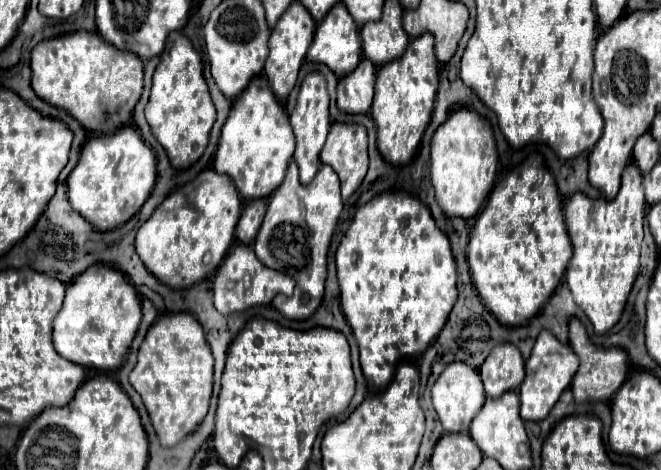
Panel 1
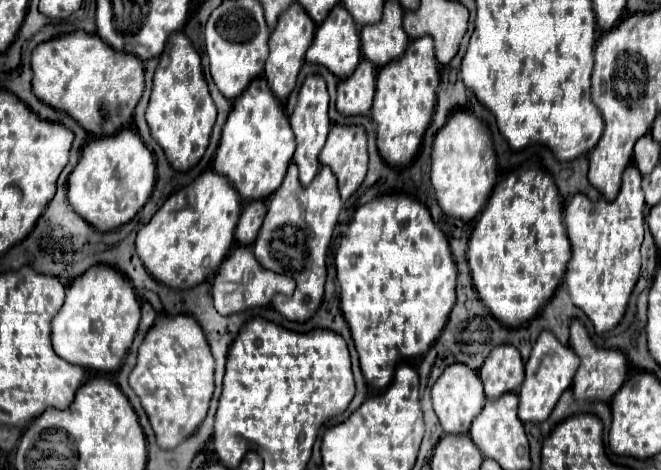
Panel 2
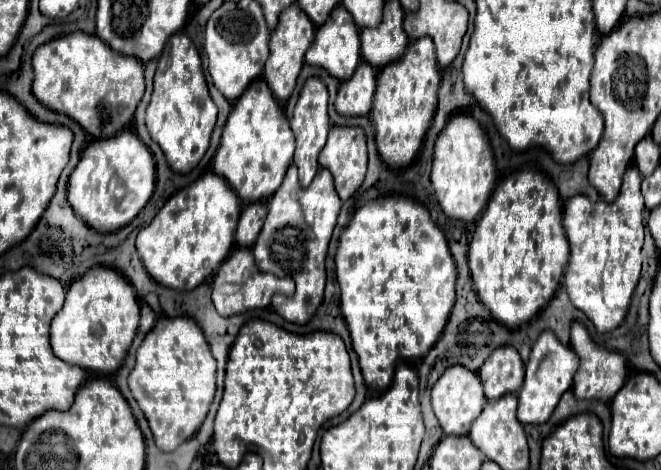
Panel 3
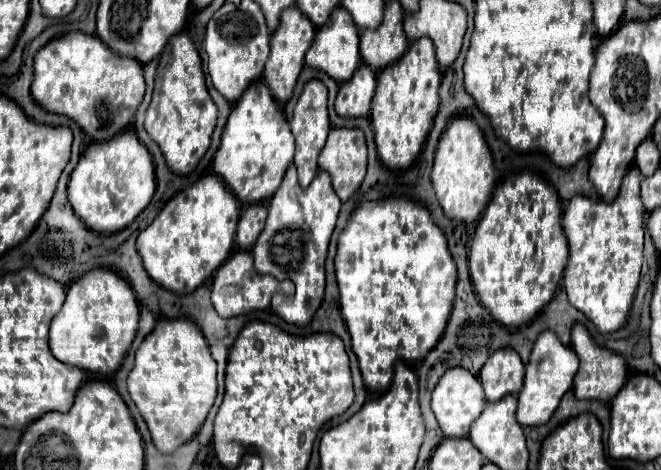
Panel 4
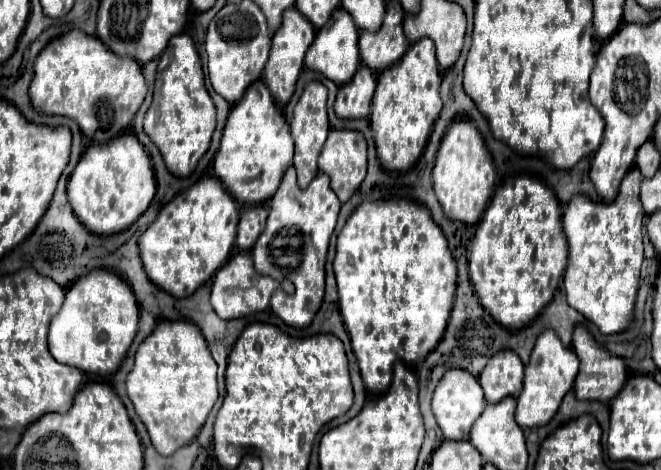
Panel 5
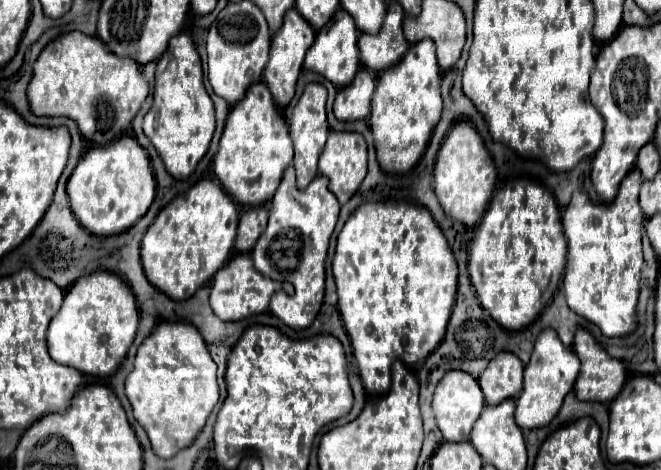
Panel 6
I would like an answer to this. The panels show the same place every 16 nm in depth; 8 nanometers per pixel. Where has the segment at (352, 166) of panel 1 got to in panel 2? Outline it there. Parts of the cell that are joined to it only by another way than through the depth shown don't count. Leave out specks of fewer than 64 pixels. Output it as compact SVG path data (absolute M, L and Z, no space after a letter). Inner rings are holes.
M334 124L320 152L320 164L330 166L332 172L338 176L342 200L348 200L366 176L366 140L366 130L362 126Z

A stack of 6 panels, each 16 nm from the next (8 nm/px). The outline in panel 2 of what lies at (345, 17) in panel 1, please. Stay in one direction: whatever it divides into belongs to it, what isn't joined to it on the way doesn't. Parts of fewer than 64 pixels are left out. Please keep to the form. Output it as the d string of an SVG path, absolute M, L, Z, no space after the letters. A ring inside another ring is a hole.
M336 4L336 8L332 8L332 12L328 14L328 20L324 20L324 24L318 24L314 42L306 52L306 60L312 64L326 66L338 78L346 78L356 70L356 66L362 60L362 56L360 56L360 30L358 30L356 22L352 20L352 16L348 16L348 10L344 8L344 4Z

